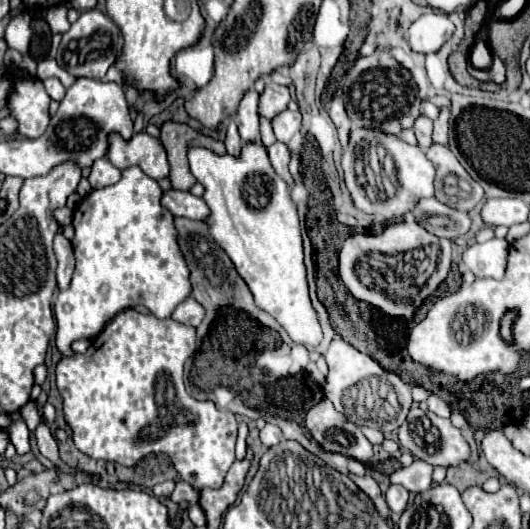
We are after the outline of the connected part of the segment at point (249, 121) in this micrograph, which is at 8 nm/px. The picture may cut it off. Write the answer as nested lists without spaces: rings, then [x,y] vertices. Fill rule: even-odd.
[[[247,91],[235,115],[241,139],[245,143],[259,143],[259,95],[257,91]]]

